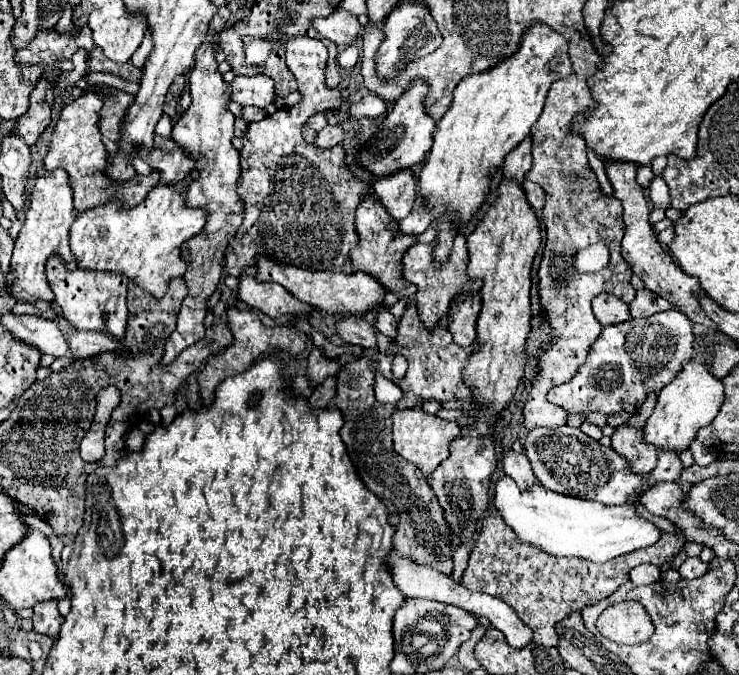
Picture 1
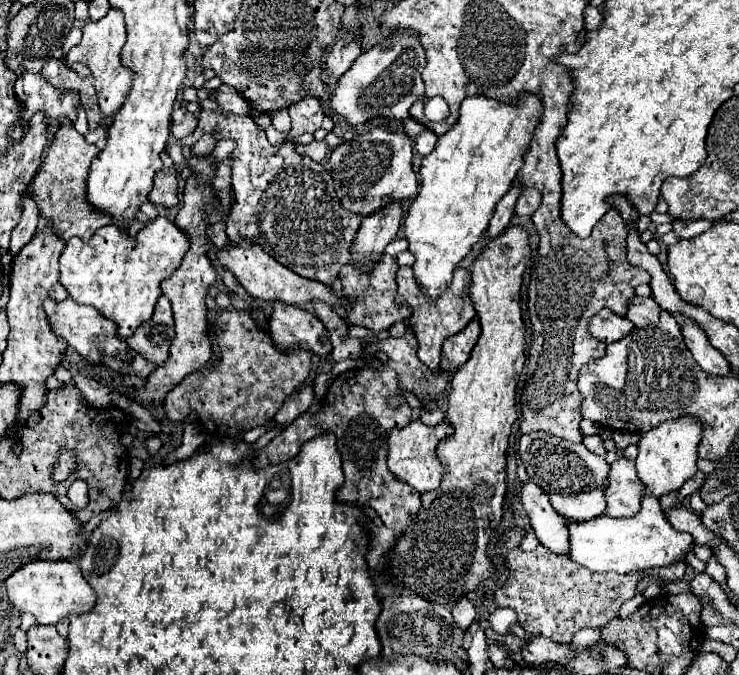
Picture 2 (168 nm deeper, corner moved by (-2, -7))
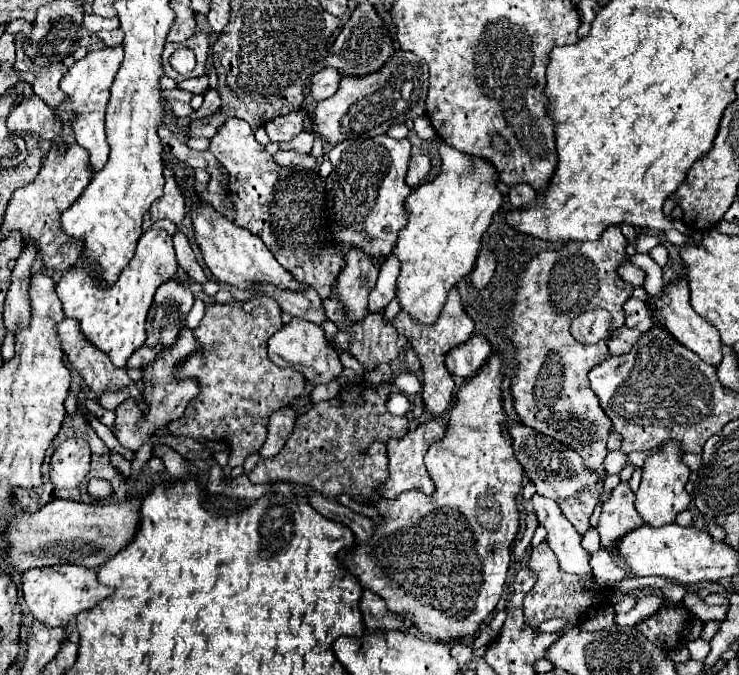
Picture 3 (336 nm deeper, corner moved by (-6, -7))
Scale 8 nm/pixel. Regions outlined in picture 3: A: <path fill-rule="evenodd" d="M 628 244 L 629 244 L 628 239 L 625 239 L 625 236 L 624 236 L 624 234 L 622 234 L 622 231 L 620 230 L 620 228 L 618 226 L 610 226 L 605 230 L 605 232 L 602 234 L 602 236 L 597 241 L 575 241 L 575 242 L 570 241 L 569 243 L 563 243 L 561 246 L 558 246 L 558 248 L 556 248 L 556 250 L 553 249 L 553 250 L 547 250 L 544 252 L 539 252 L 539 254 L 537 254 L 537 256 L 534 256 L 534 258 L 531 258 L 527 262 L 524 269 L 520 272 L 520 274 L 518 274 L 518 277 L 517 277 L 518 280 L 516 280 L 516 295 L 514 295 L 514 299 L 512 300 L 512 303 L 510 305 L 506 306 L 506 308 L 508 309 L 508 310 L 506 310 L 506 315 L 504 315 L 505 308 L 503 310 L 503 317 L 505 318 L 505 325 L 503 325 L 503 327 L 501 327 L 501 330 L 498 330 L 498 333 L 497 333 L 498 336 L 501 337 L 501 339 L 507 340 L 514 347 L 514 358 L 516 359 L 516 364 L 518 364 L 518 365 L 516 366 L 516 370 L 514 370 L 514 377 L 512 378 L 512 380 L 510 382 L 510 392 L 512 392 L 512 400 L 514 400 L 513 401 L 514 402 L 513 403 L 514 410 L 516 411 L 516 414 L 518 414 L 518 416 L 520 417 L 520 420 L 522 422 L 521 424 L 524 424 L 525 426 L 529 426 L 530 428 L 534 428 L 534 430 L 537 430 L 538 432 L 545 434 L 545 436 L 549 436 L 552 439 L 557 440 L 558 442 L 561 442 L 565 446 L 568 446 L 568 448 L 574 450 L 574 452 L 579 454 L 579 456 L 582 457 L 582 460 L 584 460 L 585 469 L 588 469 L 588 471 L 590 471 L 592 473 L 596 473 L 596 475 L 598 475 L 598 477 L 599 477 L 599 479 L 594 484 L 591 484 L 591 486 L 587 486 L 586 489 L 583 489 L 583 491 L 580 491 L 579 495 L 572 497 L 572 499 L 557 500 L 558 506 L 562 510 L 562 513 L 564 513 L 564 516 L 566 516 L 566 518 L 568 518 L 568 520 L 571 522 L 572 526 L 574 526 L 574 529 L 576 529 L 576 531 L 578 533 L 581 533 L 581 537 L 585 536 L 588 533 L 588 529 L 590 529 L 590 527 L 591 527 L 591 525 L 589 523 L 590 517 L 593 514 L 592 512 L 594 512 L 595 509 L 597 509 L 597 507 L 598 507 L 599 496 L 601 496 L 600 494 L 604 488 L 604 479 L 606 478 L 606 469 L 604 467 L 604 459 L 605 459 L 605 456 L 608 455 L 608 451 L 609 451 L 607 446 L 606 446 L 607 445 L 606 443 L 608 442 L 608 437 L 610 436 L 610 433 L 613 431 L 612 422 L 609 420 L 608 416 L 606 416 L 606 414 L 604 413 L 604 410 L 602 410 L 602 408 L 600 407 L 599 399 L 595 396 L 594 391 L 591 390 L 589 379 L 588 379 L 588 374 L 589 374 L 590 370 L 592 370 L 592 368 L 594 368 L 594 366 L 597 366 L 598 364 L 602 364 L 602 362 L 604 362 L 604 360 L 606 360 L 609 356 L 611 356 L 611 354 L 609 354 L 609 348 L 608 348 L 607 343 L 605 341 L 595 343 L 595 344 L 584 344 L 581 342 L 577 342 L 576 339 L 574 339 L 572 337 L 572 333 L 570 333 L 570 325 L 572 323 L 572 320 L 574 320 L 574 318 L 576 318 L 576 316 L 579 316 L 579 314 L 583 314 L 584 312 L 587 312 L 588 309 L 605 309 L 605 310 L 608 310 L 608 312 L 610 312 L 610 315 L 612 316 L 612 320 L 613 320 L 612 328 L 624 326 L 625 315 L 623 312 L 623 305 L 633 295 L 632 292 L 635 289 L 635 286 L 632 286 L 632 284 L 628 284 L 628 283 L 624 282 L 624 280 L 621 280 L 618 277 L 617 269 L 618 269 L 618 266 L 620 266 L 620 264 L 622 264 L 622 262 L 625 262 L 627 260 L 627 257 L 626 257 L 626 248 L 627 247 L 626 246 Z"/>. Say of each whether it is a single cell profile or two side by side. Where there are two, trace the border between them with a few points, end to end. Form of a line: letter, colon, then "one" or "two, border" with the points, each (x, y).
A: one

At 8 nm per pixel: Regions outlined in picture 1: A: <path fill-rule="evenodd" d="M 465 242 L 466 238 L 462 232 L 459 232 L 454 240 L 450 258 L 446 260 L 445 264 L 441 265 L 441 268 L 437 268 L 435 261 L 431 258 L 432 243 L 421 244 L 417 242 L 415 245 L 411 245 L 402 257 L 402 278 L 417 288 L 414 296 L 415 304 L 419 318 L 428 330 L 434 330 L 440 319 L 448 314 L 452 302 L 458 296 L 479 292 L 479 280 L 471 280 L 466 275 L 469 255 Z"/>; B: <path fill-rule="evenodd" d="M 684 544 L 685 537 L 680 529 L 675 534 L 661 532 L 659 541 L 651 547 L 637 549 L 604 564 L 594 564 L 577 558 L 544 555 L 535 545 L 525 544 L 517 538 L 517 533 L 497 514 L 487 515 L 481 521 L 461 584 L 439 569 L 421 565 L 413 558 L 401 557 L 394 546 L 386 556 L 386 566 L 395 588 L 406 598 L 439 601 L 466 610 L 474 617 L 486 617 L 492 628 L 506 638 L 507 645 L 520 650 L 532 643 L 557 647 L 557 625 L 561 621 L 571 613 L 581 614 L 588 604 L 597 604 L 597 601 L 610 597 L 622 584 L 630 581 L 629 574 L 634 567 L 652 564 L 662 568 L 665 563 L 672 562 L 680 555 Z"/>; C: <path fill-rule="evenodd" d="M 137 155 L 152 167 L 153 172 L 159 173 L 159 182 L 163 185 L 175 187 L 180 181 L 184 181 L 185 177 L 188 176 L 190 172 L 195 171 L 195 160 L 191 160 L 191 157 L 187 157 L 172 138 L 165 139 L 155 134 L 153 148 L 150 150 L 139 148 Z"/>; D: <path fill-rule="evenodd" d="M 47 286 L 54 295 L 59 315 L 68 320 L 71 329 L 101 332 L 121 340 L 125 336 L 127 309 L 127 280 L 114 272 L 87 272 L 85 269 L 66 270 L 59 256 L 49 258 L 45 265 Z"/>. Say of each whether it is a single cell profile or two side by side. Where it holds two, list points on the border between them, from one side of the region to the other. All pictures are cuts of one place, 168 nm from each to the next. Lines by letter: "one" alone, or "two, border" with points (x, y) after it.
A: one
B: two, border (461, 584), (471, 590), (485, 592), (506, 602), (529, 627), (533, 633), (533, 642)
C: one
D: one

